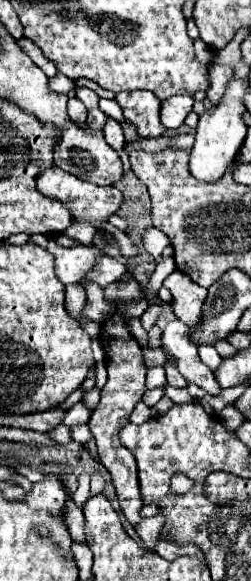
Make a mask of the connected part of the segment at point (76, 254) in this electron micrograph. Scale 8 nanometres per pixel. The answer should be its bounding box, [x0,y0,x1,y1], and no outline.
[29,235,101,285]

